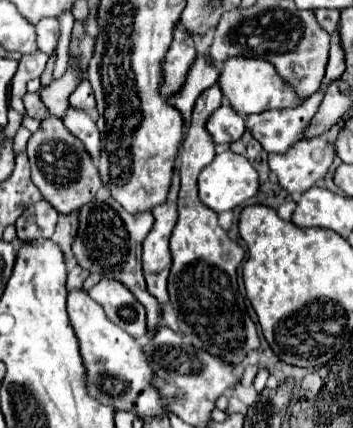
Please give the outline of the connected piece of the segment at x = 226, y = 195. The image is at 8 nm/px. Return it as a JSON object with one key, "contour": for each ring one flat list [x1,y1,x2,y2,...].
{"contour":[[231,150,217,154,215,160,209,166,205,166,199,174,199,198,203,204,207,204,215,212,233,210,235,206,241,206,251,196,255,196,257,190,259,190,257,170,249,164,247,158,243,158]]}

